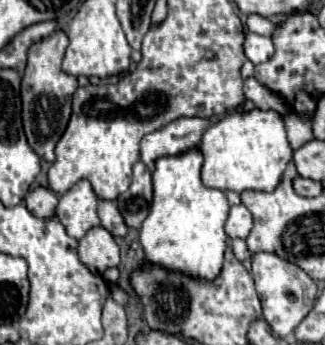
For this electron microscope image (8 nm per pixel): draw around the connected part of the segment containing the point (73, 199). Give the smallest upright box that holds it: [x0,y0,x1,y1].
[56,179,100,239]

